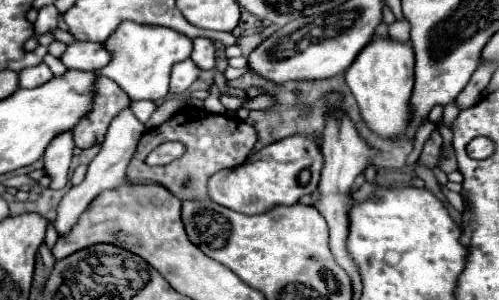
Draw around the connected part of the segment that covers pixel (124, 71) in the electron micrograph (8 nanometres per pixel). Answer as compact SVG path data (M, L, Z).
M122 23L120 29L104 41L104 47L108 47L112 59L100 73L114 79L128 93L130 101L158 101L168 95L172 65L190 57L192 39L188 39L188 35L180 35L180 31L172 31L170 27L140 27L140 23Z

